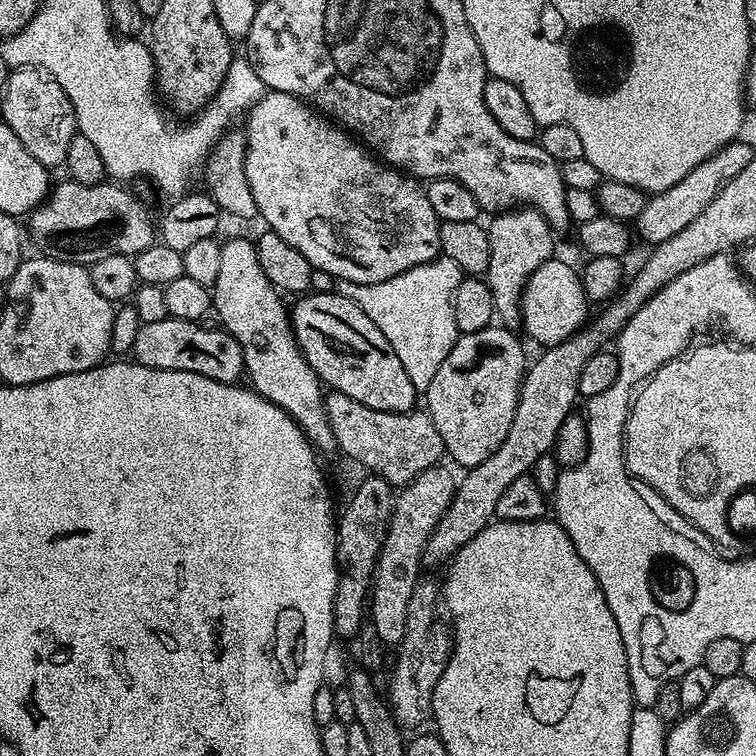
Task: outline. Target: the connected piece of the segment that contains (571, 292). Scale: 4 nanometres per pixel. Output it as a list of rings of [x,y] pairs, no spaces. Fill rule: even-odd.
[[[559,258],[542,262],[542,266],[538,266],[534,274],[530,274],[523,292],[520,293],[522,328],[528,331],[528,336],[534,343],[544,348],[553,348],[566,342],[585,327],[589,319],[588,307],[590,301],[584,293],[579,271]]]

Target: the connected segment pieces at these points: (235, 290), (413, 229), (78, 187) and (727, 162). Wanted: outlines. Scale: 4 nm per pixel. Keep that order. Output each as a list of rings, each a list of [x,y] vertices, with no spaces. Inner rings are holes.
[[[225,239],[221,243],[220,249],[222,250],[222,263],[218,269],[218,278],[212,292],[214,316],[220,319],[217,320],[219,327],[223,328],[225,332],[229,332],[242,346],[244,371],[247,379],[252,379],[251,387],[262,398],[266,398],[282,410],[286,410],[288,417],[304,431],[304,436],[313,448],[321,453],[333,451],[336,448],[336,439],[334,430],[330,428],[330,422],[324,413],[325,389],[314,369],[306,362],[296,341],[296,335],[292,333],[292,318],[289,305],[287,303],[284,305],[285,297],[280,289],[272,285],[270,278],[266,278],[266,274],[262,274],[255,243],[251,239],[228,241]]]
[[[265,91],[260,101],[248,109],[243,124],[246,180],[250,186],[250,193],[254,196],[254,202],[257,204],[259,219],[264,219],[268,223],[265,225],[271,231],[286,238],[286,242],[290,242],[290,246],[294,246],[298,254],[302,254],[311,262],[317,273],[325,272],[328,276],[336,276],[337,281],[349,280],[355,284],[377,284],[386,282],[386,278],[394,278],[414,266],[430,262],[441,255],[440,225],[442,222],[434,214],[434,206],[430,206],[430,198],[422,187],[421,181],[401,172],[399,168],[393,168],[381,162],[363,143],[357,142],[345,129],[317,112],[311,104],[301,100],[299,96],[291,96],[285,92]]]
[[[64,178],[49,191],[48,199],[33,208],[27,217],[32,240],[44,248],[45,257],[90,266],[106,254],[135,258],[154,243],[154,220],[119,183],[83,184]]]
[[[740,143],[727,144],[725,148],[715,152],[709,160],[694,166],[694,170],[690,170],[690,174],[686,174],[682,182],[670,186],[670,190],[649,195],[646,206],[642,206],[642,214],[638,214],[635,218],[635,235],[637,237],[640,235],[648,246],[655,246],[666,242],[666,238],[674,238],[678,230],[685,229],[731,180],[738,174],[742,174],[746,166],[750,166],[750,162],[754,159],[754,152],[750,145]]]

